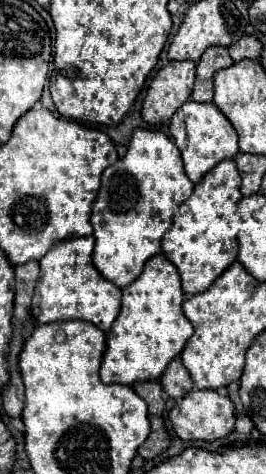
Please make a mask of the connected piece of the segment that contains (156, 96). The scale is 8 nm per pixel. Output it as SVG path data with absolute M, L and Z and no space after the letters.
M192 60L168 62L150 80L142 118L148 124L168 124L172 114L190 98L196 64Z

